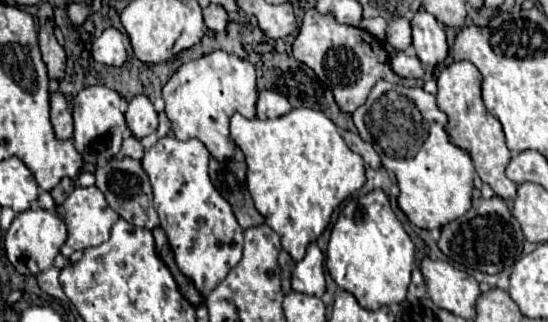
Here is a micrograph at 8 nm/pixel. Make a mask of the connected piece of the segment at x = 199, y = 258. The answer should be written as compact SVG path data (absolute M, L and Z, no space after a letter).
M174 136L160 138L142 158L142 168L152 184L152 204L160 216L160 226L166 230L174 260L202 296L224 282L230 268L242 260L244 243L244 228L210 182L208 160L210 152L200 140L182 142Z

